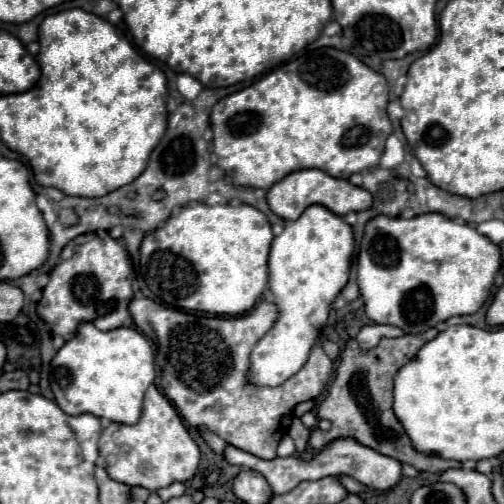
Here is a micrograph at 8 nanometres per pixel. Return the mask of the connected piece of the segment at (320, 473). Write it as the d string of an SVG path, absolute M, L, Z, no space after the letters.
M335 438L309 460L295 458L295 456L261 460L261 458L249 454L249 452L243 452L243 450L231 446L231 444L227 444L223 456L229 464L237 464L241 468L249 468L249 470L255 470L255 472L263 474L265 480L269 482L273 494L285 494L285 492L293 490L299 482L305 482L305 480L319 480L319 478L337 476L337 474L347 474L347 476L359 480L361 484L365 484L373 490L389 490L401 480L401 462L397 462L393 458L387 458L387 456L359 444L355 438Z

